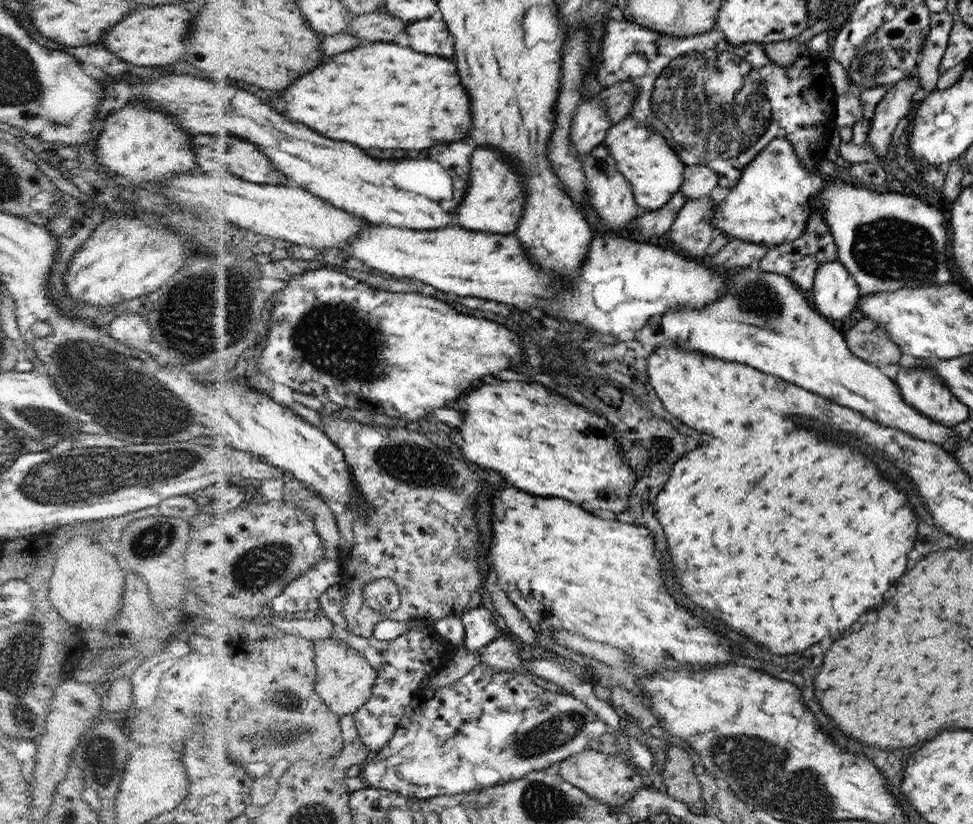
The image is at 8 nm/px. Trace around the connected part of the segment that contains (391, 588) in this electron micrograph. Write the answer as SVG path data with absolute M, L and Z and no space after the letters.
M390 578L378 579L366 587L368 606L382 614L398 611L403 602L402 593L396 581Z

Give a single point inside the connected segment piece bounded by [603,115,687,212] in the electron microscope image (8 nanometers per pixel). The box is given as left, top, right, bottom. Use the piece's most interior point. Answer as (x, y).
(644, 158)

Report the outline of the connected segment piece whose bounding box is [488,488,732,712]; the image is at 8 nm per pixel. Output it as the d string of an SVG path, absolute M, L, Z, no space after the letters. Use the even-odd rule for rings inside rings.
M518 488L494 490L490 502L492 502L492 515L490 515L492 537L488 541L488 572L496 574L496 586L502 592L506 592L508 600L524 613L526 620L538 634L536 636L538 644L551 649L557 656L584 665L586 670L588 664L590 668L594 668L594 674L590 675L591 684L604 686L610 680L616 684L622 682L627 690L638 691L636 696L641 696L642 702L652 712L652 702L646 698L642 686L635 677L650 675L666 667L669 669L682 669L684 666L702 668L706 664L730 660L732 656L730 642L718 632L712 632L704 620L676 606L674 598L668 594L668 590L664 590L666 588L664 574L662 574L662 566L658 566L658 556L654 550L656 536L652 536L650 530L617 519L598 518L587 509L560 498L528 496ZM558 628L573 634L582 634L584 638L596 642L611 644L613 648L622 650L626 656L630 656L632 665L628 668L616 669L594 657L573 652L552 637L552 630Z

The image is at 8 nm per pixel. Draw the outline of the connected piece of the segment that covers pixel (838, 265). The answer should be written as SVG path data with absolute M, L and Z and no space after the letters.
M839 259L818 268L812 291L816 308L834 322L841 324L852 314L857 314L859 286Z

